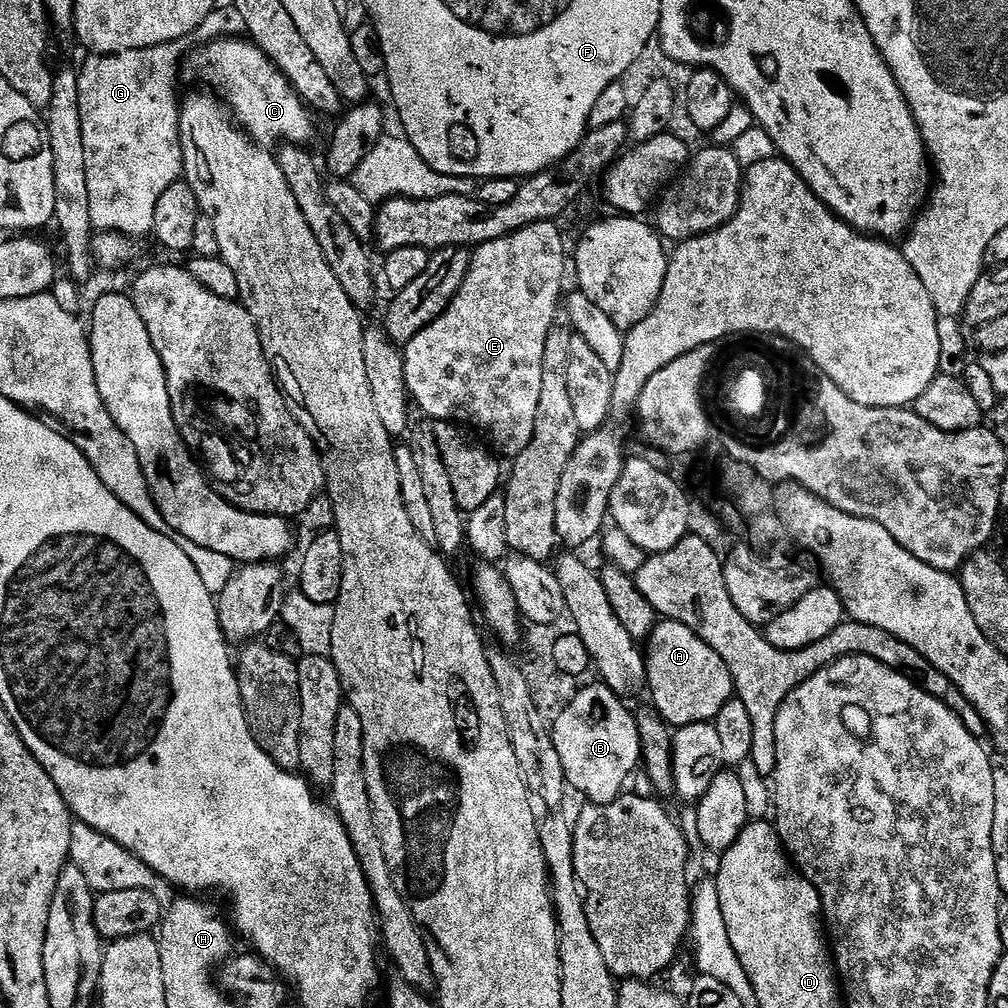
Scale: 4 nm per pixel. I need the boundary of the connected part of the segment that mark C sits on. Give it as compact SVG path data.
M225 38L213 40L203 45L204 52L204 80L213 84L215 91L222 97L225 105L234 113L239 127L243 128L257 144L261 146L280 146L295 144L297 146L311 145L316 136L316 124L312 121L314 112L306 103L304 97L296 91L291 81L284 76L282 70L272 61L259 45L248 38Z

